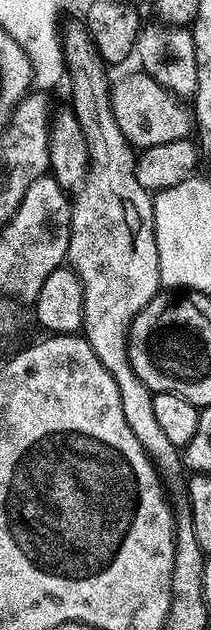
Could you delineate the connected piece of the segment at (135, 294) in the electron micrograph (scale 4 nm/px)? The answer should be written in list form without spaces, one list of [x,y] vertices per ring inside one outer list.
[[[86,31],[68,36],[64,46],[64,56],[67,59],[67,77],[71,81],[71,97],[75,103],[73,114],[81,123],[81,131],[85,131],[85,143],[89,143],[91,167],[87,175],[87,182],[74,194],[71,206],[71,238],[67,248],[67,261],[70,268],[78,273],[83,280],[83,308],[82,336],[86,337],[89,347],[93,347],[93,355],[101,359],[101,367],[113,375],[113,383],[117,383],[117,395],[121,395],[121,407],[133,435],[141,443],[144,450],[158,465],[180,464],[181,449],[174,445],[161,432],[159,420],[153,411],[153,394],[151,388],[133,371],[129,359],[127,340],[131,334],[131,324],[137,314],[155,298],[160,292],[157,239],[154,235],[154,203],[152,194],[141,183],[137,183],[135,174],[136,150],[115,118],[111,109],[111,91],[107,81],[108,66],[101,59],[97,47],[93,43],[91,34]]]

